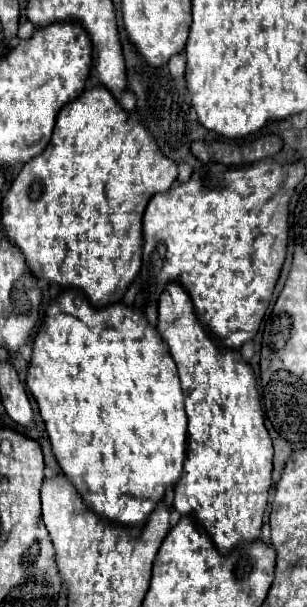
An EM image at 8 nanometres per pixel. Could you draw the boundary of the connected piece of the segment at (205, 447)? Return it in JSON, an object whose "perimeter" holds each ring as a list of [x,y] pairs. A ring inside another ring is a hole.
{"perimeter":[[[166,285],[160,297],[158,333],[176,361],[188,415],[188,451],[182,479],[174,489],[174,509],[182,517],[196,519],[208,531],[218,551],[226,555],[236,545],[250,543],[260,537],[262,519],[268,505],[268,489],[272,485],[272,439],[264,427],[256,377],[250,365],[242,361],[238,351],[220,349],[208,337],[202,325],[198,325],[190,297],[186,297],[186,291],[180,285]]]}

